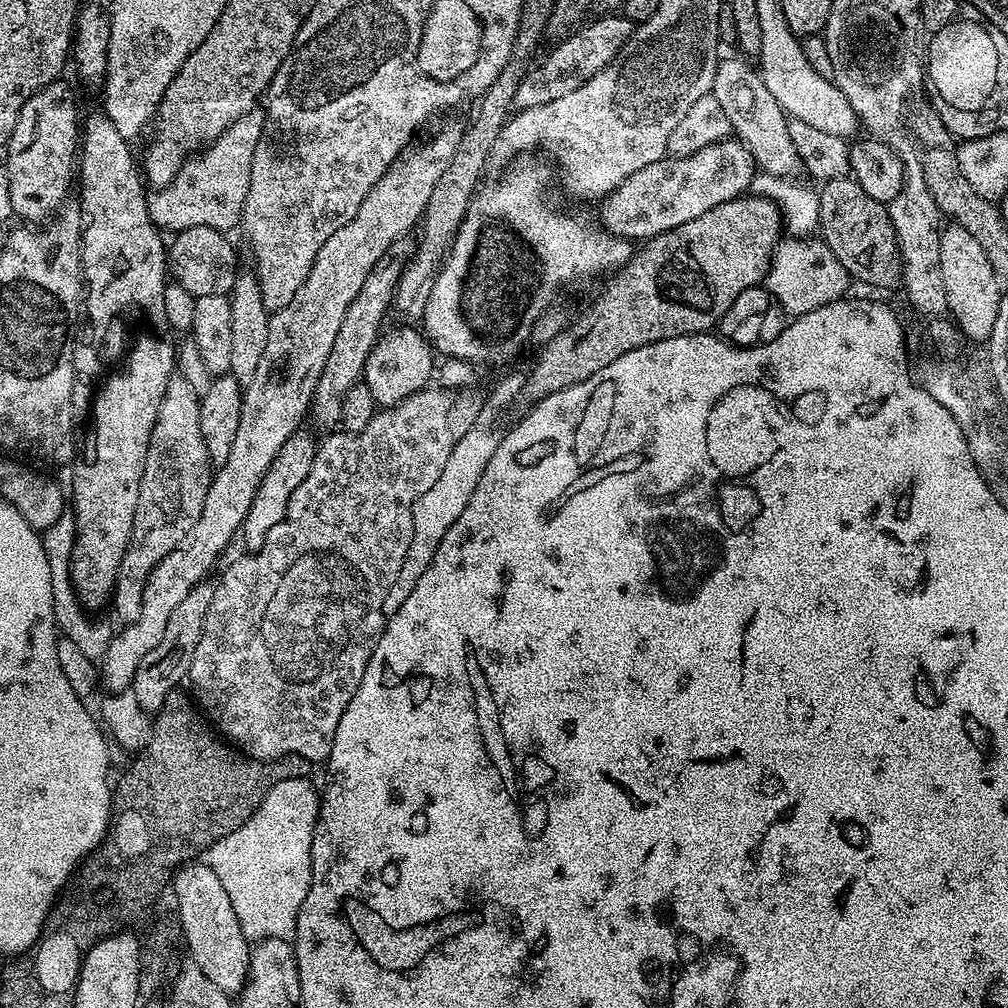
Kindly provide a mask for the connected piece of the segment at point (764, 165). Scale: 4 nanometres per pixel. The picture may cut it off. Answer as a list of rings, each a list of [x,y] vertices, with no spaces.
[[[723,53],[719,57],[711,95],[717,98],[731,131],[747,144],[749,155],[763,173],[783,177],[793,175],[792,172],[801,169],[802,163],[790,138],[787,113],[767,89],[759,71],[751,69],[743,57],[736,56]]]

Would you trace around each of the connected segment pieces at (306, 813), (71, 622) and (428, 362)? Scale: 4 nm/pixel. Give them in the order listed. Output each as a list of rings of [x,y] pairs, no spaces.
[[[300,776],[277,784],[275,781],[250,819],[212,845],[210,867],[218,874],[218,882],[222,882],[230,897],[230,906],[234,906],[234,914],[238,914],[238,922],[249,941],[291,941],[295,937],[296,919],[312,881],[312,842],[318,835],[321,803],[318,788]]]
[[[66,506],[54,526],[45,531],[43,541],[52,579],[52,605],[56,627],[64,638],[74,642],[79,650],[82,650],[86,658],[98,662],[106,654],[106,646],[111,642],[114,632],[106,625],[91,620],[84,613],[85,605],[81,603],[79,596],[76,595],[76,589],[72,587],[72,573],[68,571],[68,564],[72,560],[73,543],[76,541],[76,515],[73,514],[71,507]]]
[[[396,328],[393,332],[385,331],[370,350],[370,358],[366,358],[363,383],[367,384],[368,392],[373,395],[381,409],[393,408],[396,404],[402,403],[407,396],[413,396],[423,388],[429,387],[431,380],[428,379],[432,376],[432,356],[434,357],[434,349],[423,331],[415,332],[412,328]]]

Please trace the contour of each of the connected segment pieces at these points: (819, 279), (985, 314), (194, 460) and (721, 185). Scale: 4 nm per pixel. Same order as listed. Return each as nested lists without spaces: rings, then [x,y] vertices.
[[[786,238],[777,245],[768,265],[766,287],[777,305],[789,312],[789,317],[804,316],[810,310],[821,308],[845,295],[850,274],[820,238]]]
[[[948,222],[940,230],[940,257],[942,258],[942,286],[951,319],[963,335],[965,332],[972,340],[988,341],[990,330],[994,330],[994,318],[998,316],[1002,284],[986,258],[986,250],[982,250],[982,246],[978,246],[978,238],[974,238],[974,234],[970,234],[970,230],[966,230],[955,222]]]
[[[173,374],[164,397],[160,399],[154,430],[150,434],[148,453],[140,475],[134,526],[116,579],[116,591],[112,593],[111,603],[116,604],[116,616],[121,625],[138,622],[142,615],[142,594],[154,566],[192,535],[202,514],[206,491],[204,464],[208,463],[208,451],[200,429],[200,401],[194,390],[190,390],[186,378]]]
[[[715,147],[704,148],[701,152],[693,152],[690,156],[665,158],[650,166],[642,166],[642,170],[627,176],[616,188],[603,197],[604,205],[600,208],[601,221],[599,220],[599,223],[613,237],[629,236],[630,239],[636,240],[635,242],[643,242],[652,239],[653,230],[660,230],[665,226],[673,228],[682,222],[690,222],[690,218],[698,218],[700,211],[705,212],[718,206],[723,200],[726,200],[726,182],[722,175],[721,165],[719,163],[716,165],[716,151]]]

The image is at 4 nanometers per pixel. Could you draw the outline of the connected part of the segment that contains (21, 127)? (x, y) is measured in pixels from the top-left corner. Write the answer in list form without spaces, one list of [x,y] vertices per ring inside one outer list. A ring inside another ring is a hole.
[[[63,79],[53,80],[45,88],[38,89],[26,101],[18,114],[18,122],[6,145],[6,151],[8,151],[6,171],[10,182],[10,202],[13,213],[17,217],[21,216],[24,219],[21,221],[24,222],[44,219],[47,221],[65,203],[63,202],[64,195],[67,194],[71,182],[72,185],[74,182],[74,165],[78,160],[78,145],[82,139],[82,120],[79,115],[76,117],[76,96],[72,93],[71,86],[64,83]]]

